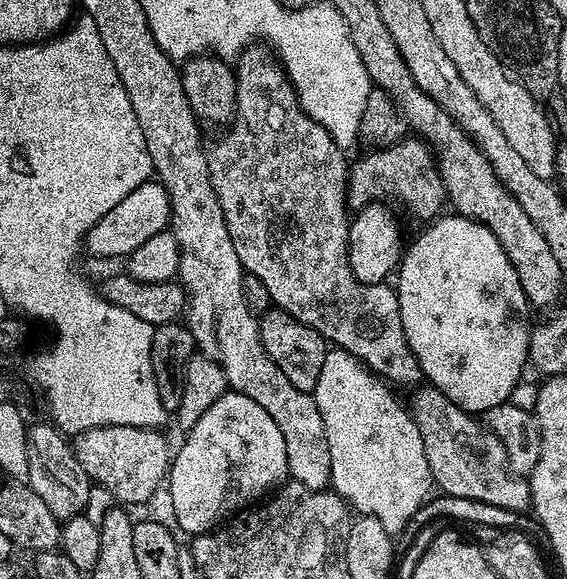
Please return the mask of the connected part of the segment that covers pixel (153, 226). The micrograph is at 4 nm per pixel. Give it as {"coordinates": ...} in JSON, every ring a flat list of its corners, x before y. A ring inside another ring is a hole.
{"coordinates":[[149,180,138,184,126,200,114,204,110,212,106,212,90,228,86,239,86,250,96,258,127,259,135,250,142,248,150,236,158,236,169,229,172,221,172,205,166,187,158,180]]}

